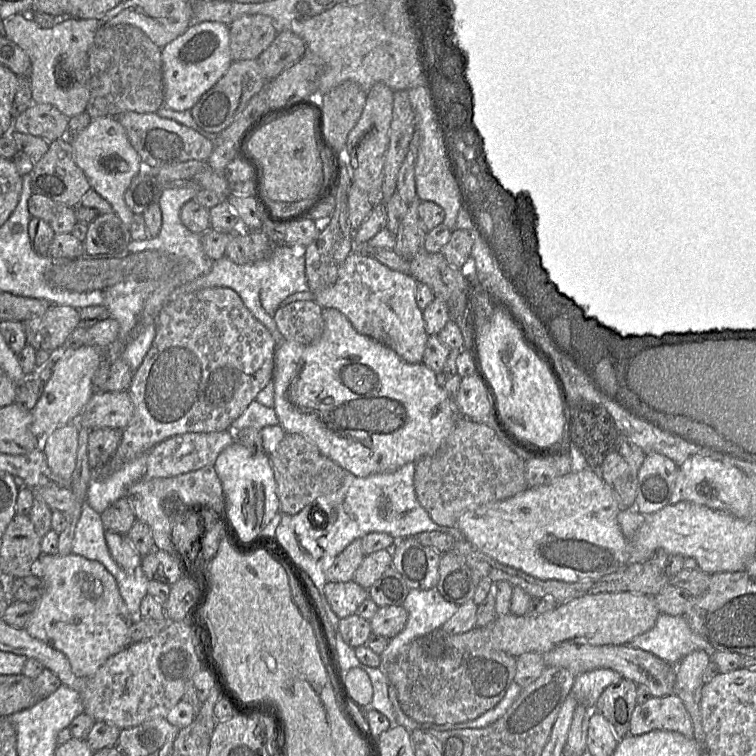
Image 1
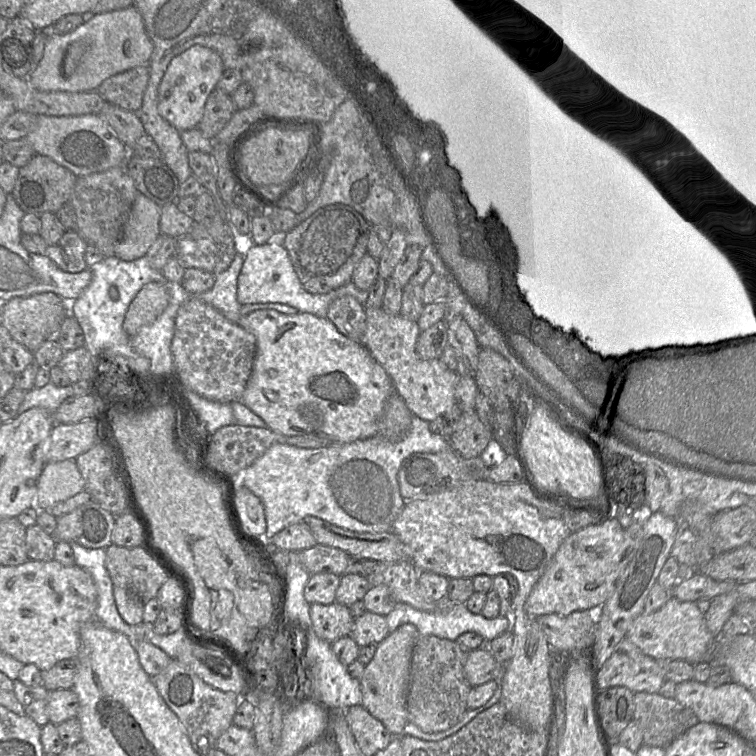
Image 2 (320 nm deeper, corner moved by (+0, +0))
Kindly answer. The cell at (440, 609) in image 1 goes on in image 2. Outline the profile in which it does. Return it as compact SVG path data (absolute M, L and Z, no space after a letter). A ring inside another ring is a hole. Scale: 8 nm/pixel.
M450 600L435 602L439 603L439 609L435 612L421 611L409 604L397 603L394 609L385 616L389 633L394 632L402 624L411 623L417 627L420 637L433 635L439 638L457 640L465 632L475 632L481 635L487 643L502 633L508 630L511 631L511 616L498 616L497 618L488 619L482 614L470 612L465 603L456 603Z

